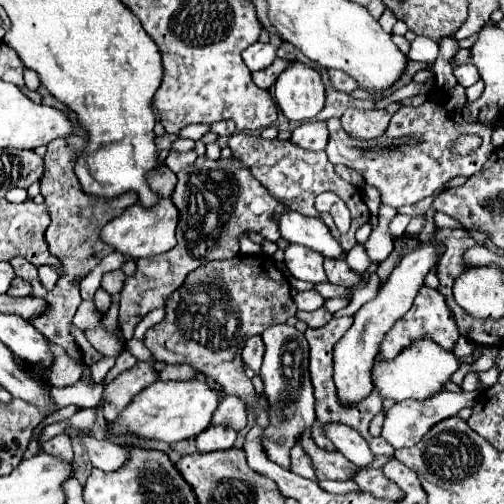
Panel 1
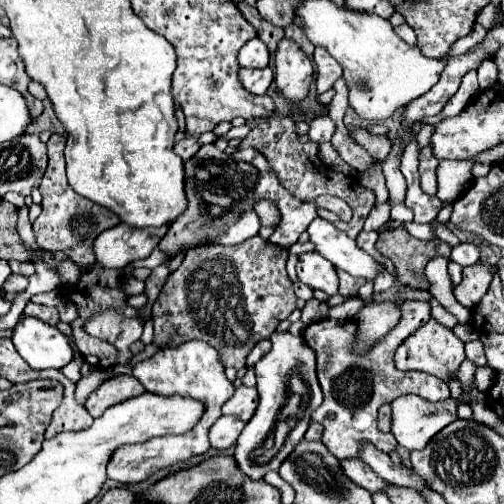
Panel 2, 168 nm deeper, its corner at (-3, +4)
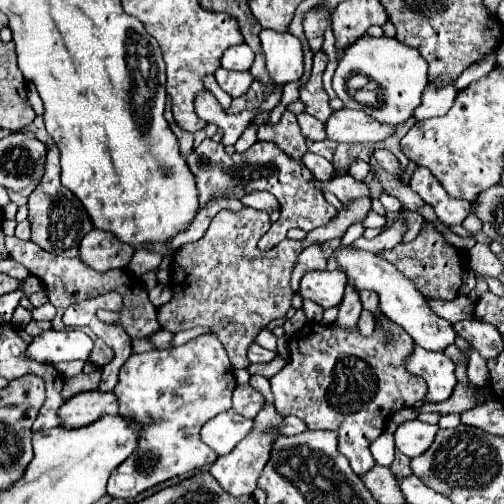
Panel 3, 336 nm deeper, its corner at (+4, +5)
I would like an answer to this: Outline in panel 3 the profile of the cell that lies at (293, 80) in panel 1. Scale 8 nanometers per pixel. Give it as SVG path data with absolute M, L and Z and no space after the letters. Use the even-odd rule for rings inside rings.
M264 29L260 41L268 75L276 85L286 85L302 77L302 45L294 35Z

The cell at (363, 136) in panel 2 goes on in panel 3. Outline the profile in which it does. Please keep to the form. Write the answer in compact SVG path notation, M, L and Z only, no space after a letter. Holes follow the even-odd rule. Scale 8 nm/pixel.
M376 149L374 157L376 157L376 161L378 161L378 165L382 169L392 173L394 177L400 177L400 163L398 163L398 159L392 153L388 153L386 149Z

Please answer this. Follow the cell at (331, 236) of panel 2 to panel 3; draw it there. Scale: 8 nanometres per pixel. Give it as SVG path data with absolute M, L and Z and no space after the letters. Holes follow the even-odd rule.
M352 245L348 247L338 247L336 249L336 261L340 265L340 269L346 273L346 277L358 287L358 289L370 289L376 291L380 295L380 309L400 327L404 327L416 345L430 349L430 351L442 351L446 349L450 343L454 343L454 327L452 323L448 323L446 319L440 319L426 303L424 295L414 287L414 283L410 279L406 279L402 273L398 273L396 267L392 267L392 263L384 261L380 255L376 253L368 253L362 249L356 249Z

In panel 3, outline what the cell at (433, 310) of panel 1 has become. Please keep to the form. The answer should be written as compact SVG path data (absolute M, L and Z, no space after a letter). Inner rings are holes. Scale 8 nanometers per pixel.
M418 345L414 347L412 355L406 357L406 369L410 373L418 373L430 389L430 401L440 403L448 399L456 387L456 365L452 363L446 353L432 353L428 349L420 349Z

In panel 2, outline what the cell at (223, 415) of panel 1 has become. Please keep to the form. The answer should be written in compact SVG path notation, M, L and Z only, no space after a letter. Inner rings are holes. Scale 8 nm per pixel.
M239 386L233 394L233 398L229 398L223 406L223 414L235 414L239 416L243 422L249 422L251 416L255 414L259 402L259 394L257 388L249 388L249 386Z

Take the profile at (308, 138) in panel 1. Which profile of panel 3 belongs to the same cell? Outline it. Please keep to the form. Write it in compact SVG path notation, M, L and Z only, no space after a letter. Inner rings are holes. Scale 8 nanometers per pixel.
M354 109L334 111L324 127L328 139L344 143L374 143L394 133L394 125L382 125L378 121L372 121L372 117L368 117L364 111Z

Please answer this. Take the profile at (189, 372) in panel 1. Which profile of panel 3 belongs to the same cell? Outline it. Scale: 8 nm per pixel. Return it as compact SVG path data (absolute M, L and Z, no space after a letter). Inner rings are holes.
M200 335L194 341L188 341L174 349L152 349L140 355L130 355L130 359L120 367L120 379L114 387L114 393L118 395L118 415L144 423L144 431L140 434L140 445L136 453L132 453L130 459L120 465L120 469L114 469L114 473L108 479L108 493L112 497L130 499L138 493L154 487L160 481L166 481L170 477L182 475L192 469L200 469L208 463L214 463L218 455L200 441L200 429L206 421L216 417L222 411L228 411L232 407L232 391L236 387L232 367L228 361L228 355L220 341L216 341L214 335Z

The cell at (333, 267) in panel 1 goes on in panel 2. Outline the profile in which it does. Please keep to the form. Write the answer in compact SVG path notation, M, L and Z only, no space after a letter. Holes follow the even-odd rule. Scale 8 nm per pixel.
M337 270L337 276L339 276L339 294L345 298L357 296L357 290L365 284L363 278L351 278L351 274L347 274L343 270Z

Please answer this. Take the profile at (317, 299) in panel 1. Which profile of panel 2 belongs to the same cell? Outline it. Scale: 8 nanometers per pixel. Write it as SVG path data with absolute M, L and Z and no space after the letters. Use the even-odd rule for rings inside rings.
M311 298L303 308L301 322L303 324L311 324L311 322L317 322L317 320L325 320L327 318L327 310L329 310L329 306L325 302L319 302L319 300Z

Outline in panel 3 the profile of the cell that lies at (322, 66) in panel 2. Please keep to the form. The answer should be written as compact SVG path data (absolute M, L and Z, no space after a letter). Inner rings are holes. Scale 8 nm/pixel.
M318 51L314 55L314 67L312 67L312 75L310 75L310 81L308 85L300 91L300 99L306 103L306 113L316 117L318 121L326 121L332 113L330 105L328 105L328 93L324 91L322 87L322 73L324 73L324 67L328 63L328 57Z

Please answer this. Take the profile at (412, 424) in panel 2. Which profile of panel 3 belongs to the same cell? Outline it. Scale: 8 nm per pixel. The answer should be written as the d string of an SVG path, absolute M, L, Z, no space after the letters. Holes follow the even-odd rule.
M420 419L404 421L402 425L398 425L394 433L396 449L408 457L418 457L432 445L438 429L440 429L438 425L430 425Z

